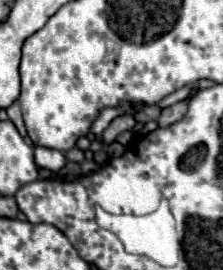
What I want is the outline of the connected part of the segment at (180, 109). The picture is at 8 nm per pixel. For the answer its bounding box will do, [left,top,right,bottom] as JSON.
[157,101,187,127]

